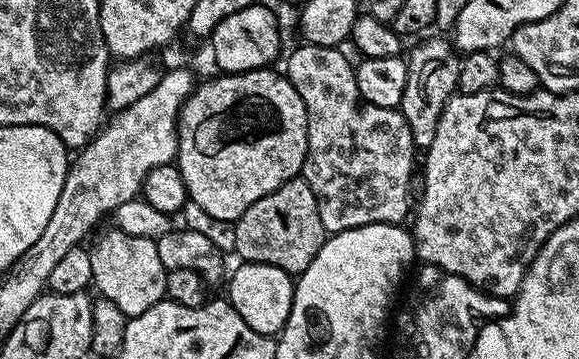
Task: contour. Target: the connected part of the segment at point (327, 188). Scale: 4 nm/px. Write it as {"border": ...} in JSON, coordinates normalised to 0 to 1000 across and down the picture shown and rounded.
{"border":[[[527,120],[516,123],[516,128],[516,136],[503,142],[501,162],[496,164],[491,212],[504,231],[504,242],[511,242],[518,276],[525,276],[525,298],[532,320],[532,421],[528,423],[525,499],[535,513],[539,532],[546,543],[546,565],[553,577],[553,621],[560,621],[565,652],[575,655],[587,643],[601,643],[630,627],[679,627],[699,618],[701,591],[705,591],[705,604],[712,582],[712,560],[708,571],[708,490],[715,482],[715,426],[718,429],[715,379],[708,362],[706,343],[701,340],[701,326],[687,304],[649,298],[627,276],[622,265],[622,242],[615,231],[613,184],[608,170],[604,181],[603,164],[589,148],[592,142],[589,134],[568,136],[566,131]]]}

